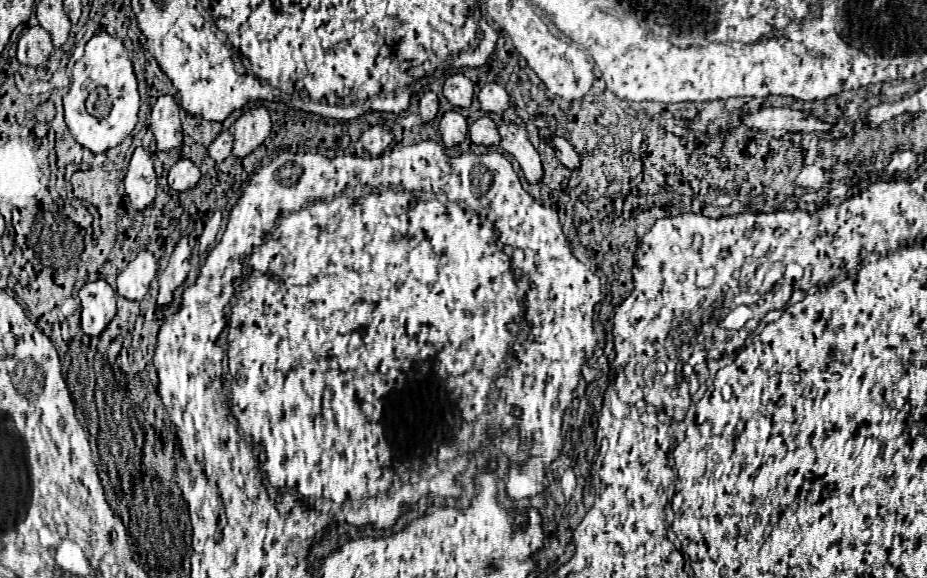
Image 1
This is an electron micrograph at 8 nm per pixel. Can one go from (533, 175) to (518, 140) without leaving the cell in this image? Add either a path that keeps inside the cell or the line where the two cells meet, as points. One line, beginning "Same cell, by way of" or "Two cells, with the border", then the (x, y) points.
Same cell, by way of (525, 158)

